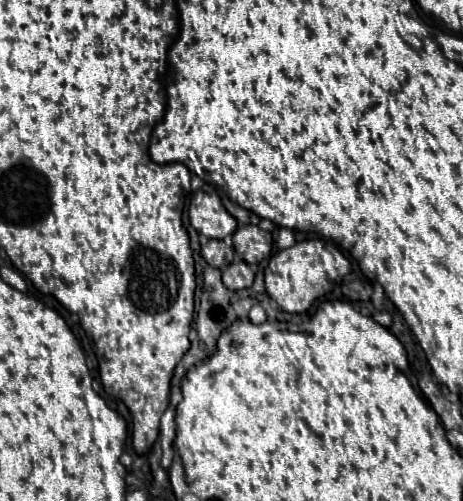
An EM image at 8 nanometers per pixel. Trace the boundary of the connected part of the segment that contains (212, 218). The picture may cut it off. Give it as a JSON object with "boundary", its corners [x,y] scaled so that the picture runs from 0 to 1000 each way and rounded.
{"boundary":[[[441,369],[415,385],[406,437],[410,449],[449,477],[484,477],[510,461],[510,437],[479,413],[475,393],[458,369]]]}

